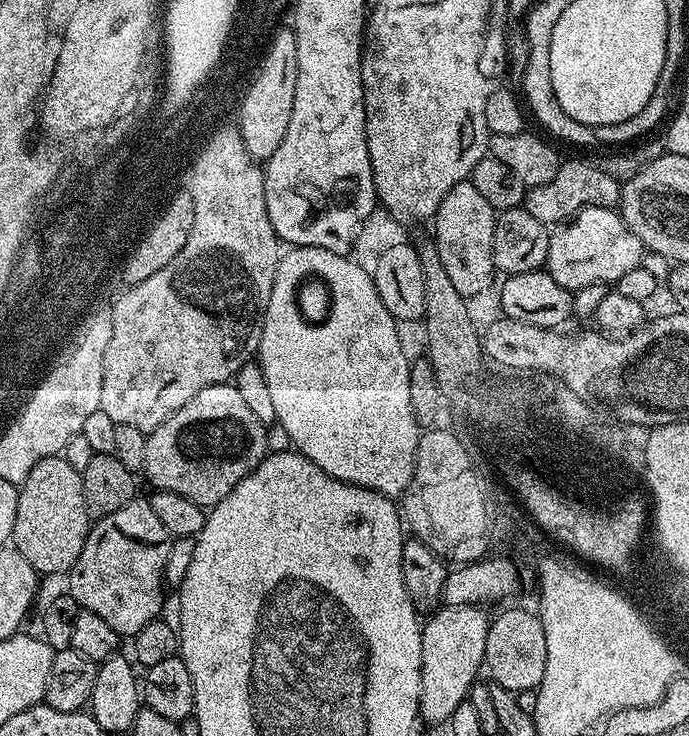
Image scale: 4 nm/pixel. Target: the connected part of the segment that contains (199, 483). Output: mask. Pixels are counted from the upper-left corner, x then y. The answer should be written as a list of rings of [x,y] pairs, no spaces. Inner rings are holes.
[[[235,383],[215,384],[206,386],[206,390],[198,390],[182,410],[178,410],[166,422],[162,422],[152,432],[147,433],[146,462],[144,463],[143,475],[156,490],[170,490],[174,494],[182,494],[182,498],[190,498],[190,502],[200,505],[205,510],[210,510],[246,474],[256,469],[265,456],[269,455],[268,450],[268,428],[258,420],[257,415],[246,406],[236,389]]]

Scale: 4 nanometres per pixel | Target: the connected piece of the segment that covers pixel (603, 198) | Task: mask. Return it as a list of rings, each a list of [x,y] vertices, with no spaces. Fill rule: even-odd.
[[[565,159],[561,163],[558,174],[554,174],[554,178],[550,178],[550,182],[531,189],[527,193],[522,206],[530,214],[534,214],[534,218],[538,218],[538,222],[542,222],[546,226],[560,226],[571,220],[577,212],[584,208],[615,209],[621,200],[621,181],[610,178],[610,174],[602,171],[599,163],[591,164],[588,160]]]

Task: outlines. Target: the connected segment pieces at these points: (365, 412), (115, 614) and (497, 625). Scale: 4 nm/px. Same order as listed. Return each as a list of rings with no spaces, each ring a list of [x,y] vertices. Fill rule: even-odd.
[[[292,246],[281,255],[278,262],[274,290],[270,290],[270,302],[266,306],[266,314],[264,315],[258,365],[267,386],[270,388],[271,401],[274,402],[274,414],[276,415],[275,423],[282,425],[286,434],[290,434],[292,448],[295,451],[301,452],[307,460],[314,462],[314,466],[318,466],[326,474],[330,474],[342,482],[369,488],[383,496],[400,498],[410,486],[412,475],[415,472],[415,454],[418,453],[422,425],[416,420],[414,410],[410,406],[410,356],[404,353],[404,344],[400,341],[400,332],[396,328],[399,328],[398,321],[389,314],[386,306],[382,306],[382,298],[378,298],[378,290],[372,281],[372,274],[362,270],[362,267],[356,265],[347,255],[322,250],[314,246],[306,246],[305,248]],[[311,277],[324,279],[333,295],[333,309],[330,310],[329,320],[324,324],[309,324],[302,321],[301,315],[298,314],[297,308],[293,305],[292,292],[294,288]]]
[[[133,498],[122,510],[106,514],[89,527],[82,554],[67,573],[67,591],[83,611],[98,614],[121,637],[131,638],[161,615],[169,543],[166,526],[158,522],[147,499]]]
[[[508,608],[497,616],[493,615],[486,634],[484,663],[486,672],[492,675],[491,679],[506,690],[520,693],[539,688],[542,674],[546,674],[546,630],[542,626],[539,615],[535,611],[527,612],[524,608]]]

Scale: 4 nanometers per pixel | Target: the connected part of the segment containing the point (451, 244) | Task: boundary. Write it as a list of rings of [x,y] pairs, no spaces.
[[[466,179],[448,191],[440,199],[440,205],[434,217],[436,224],[436,248],[434,255],[446,266],[450,282],[465,298],[486,290],[494,284],[494,226],[497,211],[474,190],[471,179]]]

